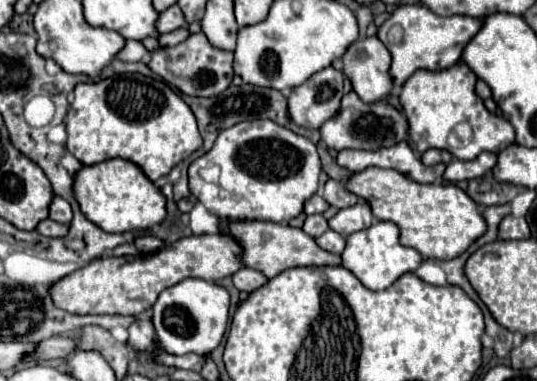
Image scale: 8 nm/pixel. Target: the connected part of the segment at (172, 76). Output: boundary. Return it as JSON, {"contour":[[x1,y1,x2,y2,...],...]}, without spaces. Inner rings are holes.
{"contour":[[199,32,199,34,191,34,185,42,173,48,161,48,159,52,153,52,149,68,187,96,211,98,227,90,233,80,233,52,225,52,211,46,207,42,207,36]]}

